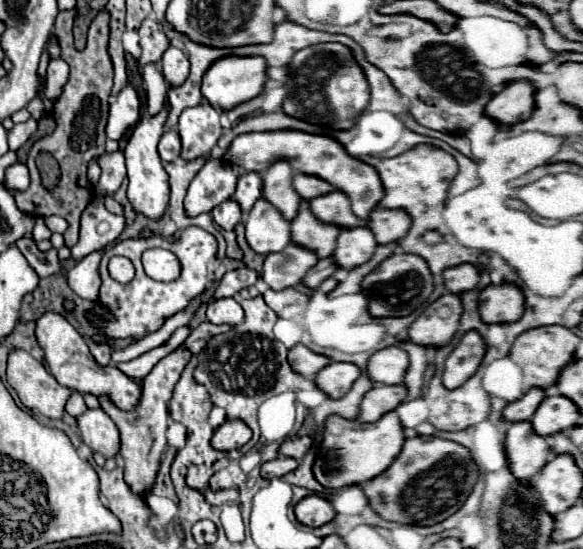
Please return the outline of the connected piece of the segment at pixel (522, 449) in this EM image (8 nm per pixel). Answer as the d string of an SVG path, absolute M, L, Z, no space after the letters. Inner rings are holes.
M529 421L509 425L505 433L505 455L509 469L519 483L531 483L549 459L549 445L545 437L537 437Z

